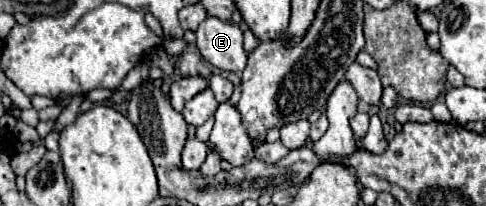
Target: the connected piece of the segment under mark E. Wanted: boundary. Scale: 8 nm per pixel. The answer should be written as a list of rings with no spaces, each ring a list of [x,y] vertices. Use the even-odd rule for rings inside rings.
[[[207,16],[195,34],[197,48],[209,64],[227,72],[243,72],[247,52],[243,48],[243,30],[237,24]]]

